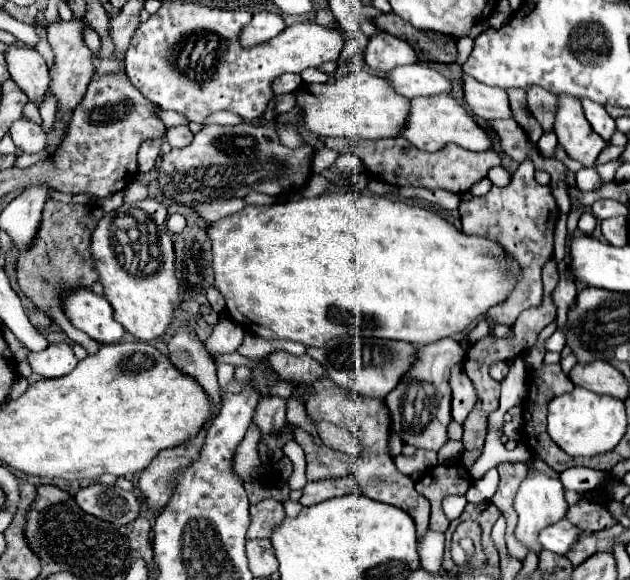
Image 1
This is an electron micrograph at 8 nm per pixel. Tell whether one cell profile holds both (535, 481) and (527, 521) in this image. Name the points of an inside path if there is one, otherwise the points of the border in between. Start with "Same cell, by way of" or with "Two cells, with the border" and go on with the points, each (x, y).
Same cell, by way of (538, 502)

